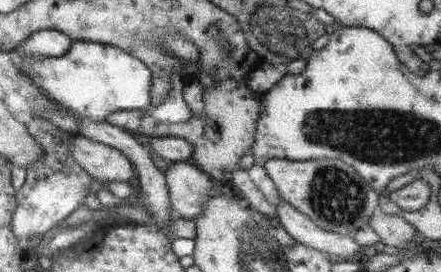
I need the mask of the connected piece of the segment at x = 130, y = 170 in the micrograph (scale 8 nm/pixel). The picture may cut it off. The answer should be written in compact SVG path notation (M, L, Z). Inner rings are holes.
M77 135L70 141L68 152L71 152L74 160L99 184L134 183L136 179L136 168L124 152L95 142L94 139Z

